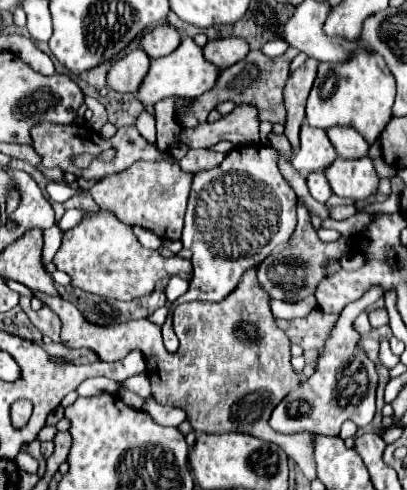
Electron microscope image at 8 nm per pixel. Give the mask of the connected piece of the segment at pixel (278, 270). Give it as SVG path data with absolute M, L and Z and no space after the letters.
M299 204L297 206L297 228L293 236L287 242L287 248L273 250L261 264L259 264L259 282L267 290L267 294L275 300L285 300L285 302L297 302L309 294L315 294L315 288L319 280L325 276L323 264L327 260L339 260L343 254L351 250L351 240L341 238L337 242L325 244L317 238L317 230L309 222L309 210Z

